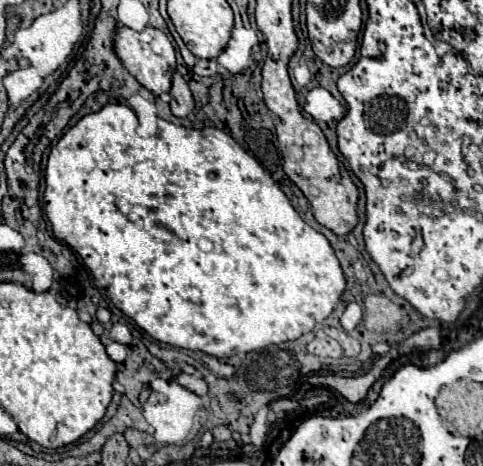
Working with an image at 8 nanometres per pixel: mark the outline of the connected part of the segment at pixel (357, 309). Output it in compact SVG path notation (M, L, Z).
M348 303L344 315L340 317L340 323L346 331L352 331L362 321L362 307L358 303Z

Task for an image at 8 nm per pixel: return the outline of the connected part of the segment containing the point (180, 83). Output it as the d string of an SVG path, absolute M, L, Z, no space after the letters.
M178 71L174 73L170 95L172 95L170 107L172 107L172 113L174 113L176 117L186 117L186 115L194 109L194 97L192 97L192 91L190 91L186 79L184 79Z

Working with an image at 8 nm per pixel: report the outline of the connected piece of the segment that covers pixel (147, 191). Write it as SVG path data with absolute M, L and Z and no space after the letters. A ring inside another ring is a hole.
M118 103L106 105L98 113L82 117L62 135L56 147L52 147L46 165L46 191L42 199L54 237L68 243L82 257L94 277L94 283L106 291L110 301L124 315L128 315L146 333L166 345L202 351L218 359L230 359L236 353L248 353L264 349L268 345L294 341L310 333L316 323L322 323L336 309L346 285L340 263L328 239L306 225L306 221L294 211L290 199L278 187L271 173L253 155L248 155L228 133L214 127L186 129L158 119L158 133L144 139L136 133L136 113L130 107Z

